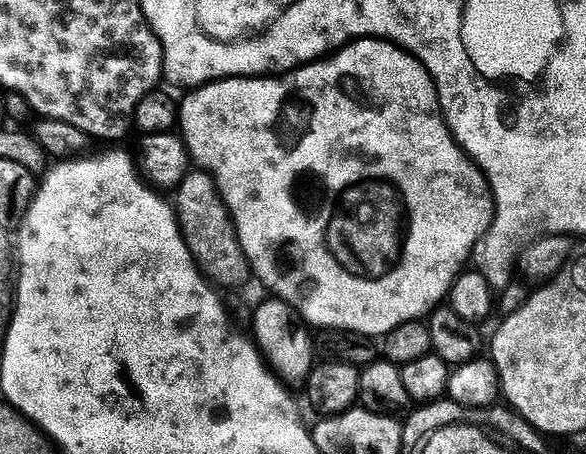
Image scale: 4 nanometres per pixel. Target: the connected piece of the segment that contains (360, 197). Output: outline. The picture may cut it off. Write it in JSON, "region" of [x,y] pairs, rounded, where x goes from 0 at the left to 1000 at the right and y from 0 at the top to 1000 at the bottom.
{"region":[[[604,84],[560,123],[483,163],[367,172],[328,192],[317,207],[323,209],[307,218],[300,236],[300,275],[309,306],[323,328],[324,350],[369,396],[370,419],[398,478],[404,526],[418,551],[430,610],[439,610],[461,650],[493,663],[529,720],[659,740],[691,707],[724,703],[741,674],[761,663],[770,626],[802,575],[814,531],[838,493],[841,427],[821,372],[773,306],[753,251],[742,185],[710,123],[657,84]]]}

